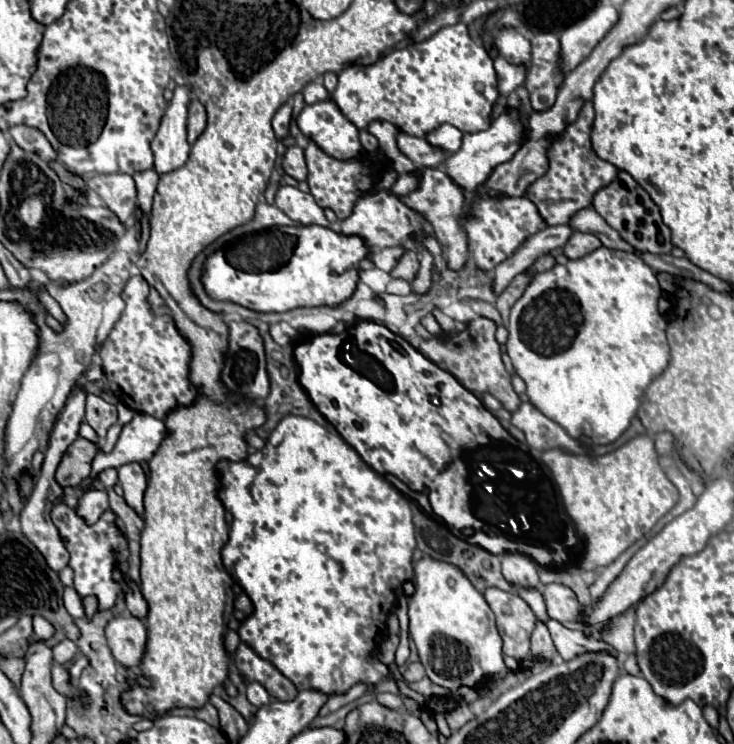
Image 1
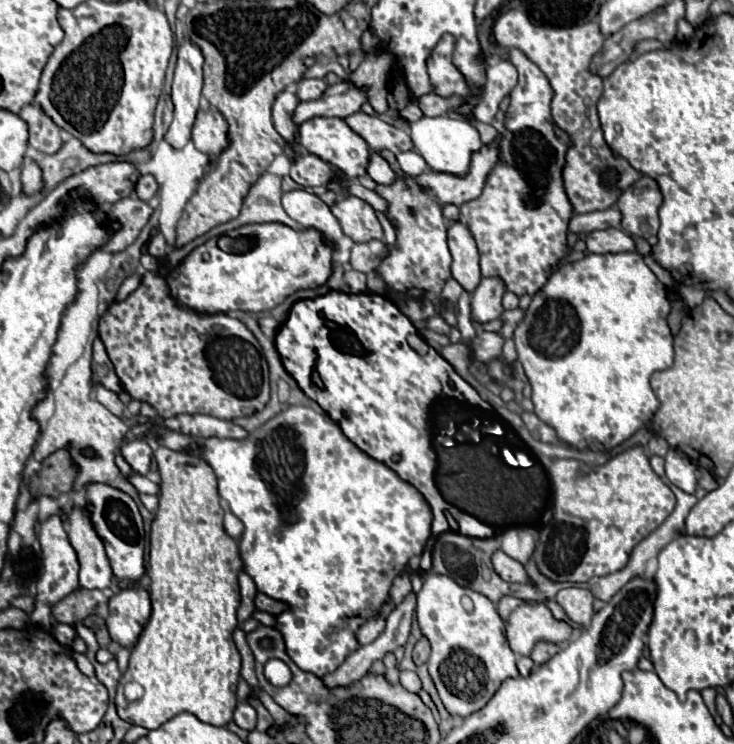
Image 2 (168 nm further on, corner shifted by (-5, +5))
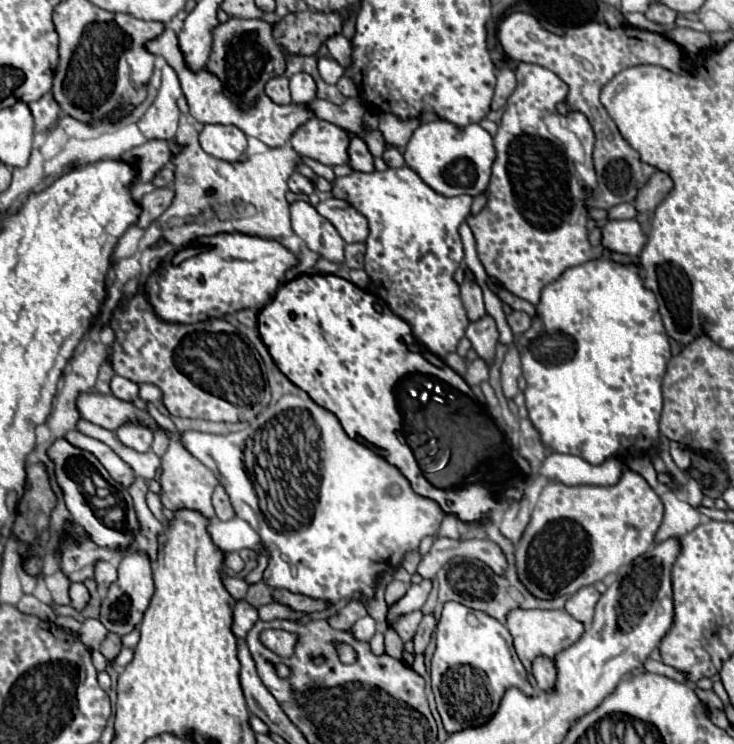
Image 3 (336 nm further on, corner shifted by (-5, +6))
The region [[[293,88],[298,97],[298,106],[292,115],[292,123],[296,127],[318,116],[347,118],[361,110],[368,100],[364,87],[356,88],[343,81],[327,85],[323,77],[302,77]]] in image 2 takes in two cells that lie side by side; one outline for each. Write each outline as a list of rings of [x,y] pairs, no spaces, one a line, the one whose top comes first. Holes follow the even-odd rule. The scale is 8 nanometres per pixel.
[[[302,77],[293,86],[298,101],[317,100],[326,87],[327,81],[323,77],[319,79]]]
[[[349,82],[327,85],[317,100],[298,101],[292,123],[298,127],[306,120],[318,116],[347,118],[361,110],[361,106],[367,102],[366,92],[364,87],[356,88]]]

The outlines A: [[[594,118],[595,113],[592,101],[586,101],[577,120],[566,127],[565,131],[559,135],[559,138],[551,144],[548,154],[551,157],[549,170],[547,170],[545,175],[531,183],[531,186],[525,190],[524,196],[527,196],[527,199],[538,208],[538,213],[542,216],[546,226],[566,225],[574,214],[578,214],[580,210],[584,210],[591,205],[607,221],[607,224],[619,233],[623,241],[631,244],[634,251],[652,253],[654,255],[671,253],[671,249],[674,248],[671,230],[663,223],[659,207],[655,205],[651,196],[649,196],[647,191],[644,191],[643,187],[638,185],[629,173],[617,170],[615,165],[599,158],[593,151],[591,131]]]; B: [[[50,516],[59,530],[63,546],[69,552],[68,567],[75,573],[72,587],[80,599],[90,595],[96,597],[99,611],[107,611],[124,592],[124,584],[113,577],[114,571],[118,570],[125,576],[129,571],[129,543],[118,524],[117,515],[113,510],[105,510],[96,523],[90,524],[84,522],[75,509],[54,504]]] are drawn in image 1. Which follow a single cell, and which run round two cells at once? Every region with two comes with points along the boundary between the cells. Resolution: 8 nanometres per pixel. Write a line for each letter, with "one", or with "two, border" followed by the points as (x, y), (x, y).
A: two, border (618, 170), (616, 175), (605, 186), (594, 193), (591, 204)
B: one

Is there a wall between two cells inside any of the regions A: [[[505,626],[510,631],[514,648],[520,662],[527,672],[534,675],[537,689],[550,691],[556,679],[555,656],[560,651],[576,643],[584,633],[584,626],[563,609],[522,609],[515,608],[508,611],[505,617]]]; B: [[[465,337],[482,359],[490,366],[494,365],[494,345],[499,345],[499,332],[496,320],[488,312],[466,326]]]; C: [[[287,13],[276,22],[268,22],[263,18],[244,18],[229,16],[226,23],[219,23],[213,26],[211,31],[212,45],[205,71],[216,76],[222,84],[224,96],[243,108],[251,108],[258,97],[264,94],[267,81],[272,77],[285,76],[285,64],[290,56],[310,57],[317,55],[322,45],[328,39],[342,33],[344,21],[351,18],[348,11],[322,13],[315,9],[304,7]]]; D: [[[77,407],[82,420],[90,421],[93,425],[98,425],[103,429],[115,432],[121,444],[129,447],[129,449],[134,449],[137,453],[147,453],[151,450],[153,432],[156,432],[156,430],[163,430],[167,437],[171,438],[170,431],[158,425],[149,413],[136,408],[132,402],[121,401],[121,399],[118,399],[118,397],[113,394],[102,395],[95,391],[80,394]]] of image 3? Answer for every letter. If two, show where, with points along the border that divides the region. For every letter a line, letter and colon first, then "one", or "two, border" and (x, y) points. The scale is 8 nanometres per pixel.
A: two, border (552, 660), (544, 654), (540, 654), (532, 661), (530, 665), (531, 671)
B: one
C: one
D: two, border (114, 431), (123, 424), (135, 423), (147, 427), (152, 432)

